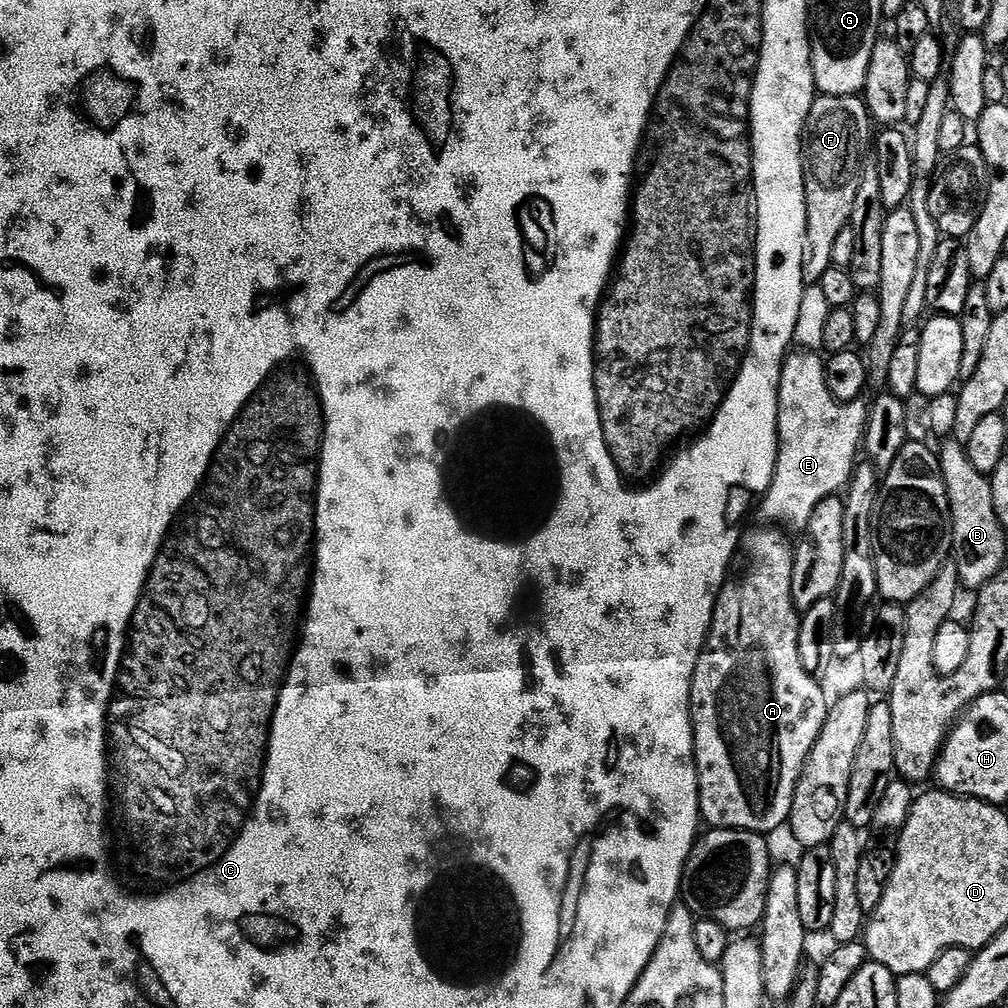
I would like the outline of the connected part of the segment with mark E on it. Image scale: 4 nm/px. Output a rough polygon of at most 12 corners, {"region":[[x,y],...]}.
{"region":[[825,361],[780,370],[768,520],[807,525],[851,480],[869,405]]}

